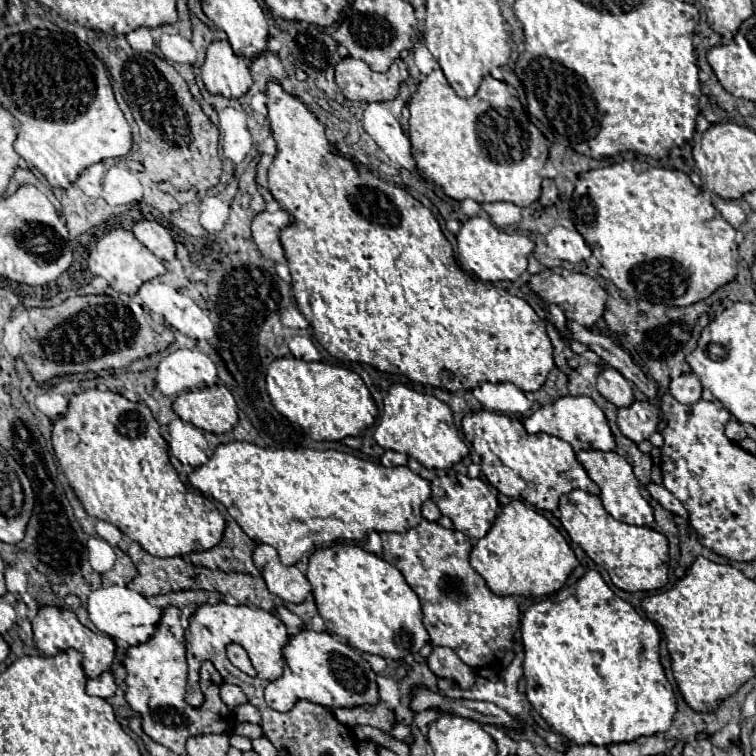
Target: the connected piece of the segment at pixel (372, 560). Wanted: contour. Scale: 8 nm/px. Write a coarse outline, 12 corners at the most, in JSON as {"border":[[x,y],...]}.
{"border":[[358,545],[312,553],[326,629],[404,659],[428,643],[402,573]]}

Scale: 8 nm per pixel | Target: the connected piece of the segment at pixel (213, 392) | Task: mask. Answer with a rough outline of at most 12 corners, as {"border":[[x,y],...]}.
{"border":[[224,385],[186,391],[172,407],[210,433],[238,425],[238,405]]}

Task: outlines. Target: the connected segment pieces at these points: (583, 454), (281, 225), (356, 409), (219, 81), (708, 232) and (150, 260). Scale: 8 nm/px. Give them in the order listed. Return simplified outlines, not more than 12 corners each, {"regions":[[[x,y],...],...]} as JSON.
{"regions":[[[580,451],[604,509],[628,525],[652,527],[630,463],[614,451]],[[284,209],[260,211],[252,237],[264,257],[286,261],[280,231],[294,217]],[[274,359],[274,407],[316,441],[362,435],[378,407],[358,373]],[[226,39],[212,41],[200,77],[214,95],[242,97],[248,61]],[[676,169],[580,173],[601,276],[692,305],[738,273],[734,227]],[[112,229],[88,269],[114,291],[134,295],[166,271],[134,237]]]}

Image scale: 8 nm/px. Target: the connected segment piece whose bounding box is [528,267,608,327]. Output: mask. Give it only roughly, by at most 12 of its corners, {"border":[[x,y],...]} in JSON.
{"border":[[564,267],[544,269],[528,285],[568,319],[592,327],[608,293],[596,279]]}

